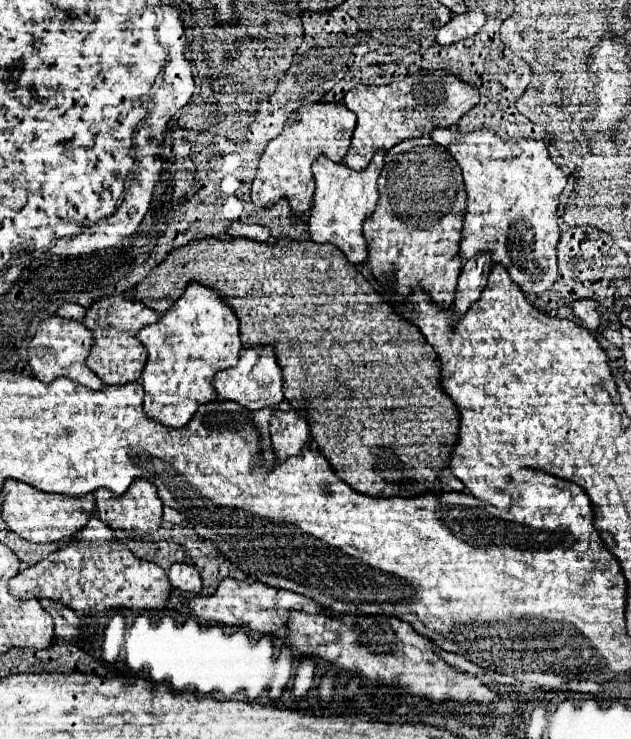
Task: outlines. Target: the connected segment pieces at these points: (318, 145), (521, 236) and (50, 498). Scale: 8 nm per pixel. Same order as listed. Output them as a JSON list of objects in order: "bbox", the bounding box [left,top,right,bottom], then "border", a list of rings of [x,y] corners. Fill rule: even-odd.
[{"bbox":[251,103,355,217],"border":[[[311,103],[291,113],[283,133],[277,139],[269,141],[265,153],[261,155],[259,169],[253,179],[251,201],[257,207],[271,207],[279,199],[287,199],[295,217],[309,211],[315,189],[311,173],[313,161],[317,161],[319,155],[325,155],[327,159],[341,163],[343,157],[347,155],[353,127],[355,127],[355,115],[345,105],[339,103]]]},{"bbox":[433,127,567,295],"border":[[[457,127],[433,129],[433,141],[443,145],[459,163],[463,171],[465,191],[467,191],[467,215],[463,221],[463,239],[459,255],[463,261],[471,259],[479,251],[491,251],[491,261],[503,265],[511,279],[525,295],[541,295],[551,289],[557,279],[557,243],[561,231],[557,225],[557,203],[559,195],[567,183],[565,173],[551,161],[545,141],[521,139],[521,141],[503,141],[489,129],[459,133]]]},{"bbox":[3,479,97,543],"border":[[[7,479],[3,487],[3,519],[7,527],[17,533],[23,539],[29,539],[33,543],[53,543],[53,541],[65,541],[71,539],[79,529],[87,525],[91,515],[97,511],[95,497],[89,493],[85,497],[67,497],[57,493],[45,493],[39,489],[29,487],[27,483]]]}]

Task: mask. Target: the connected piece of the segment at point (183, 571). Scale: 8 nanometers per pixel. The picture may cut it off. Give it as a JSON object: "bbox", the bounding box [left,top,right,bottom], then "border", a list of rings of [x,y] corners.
{"bbox":[169,563,201,595],"border":[[[181,563],[173,565],[169,571],[169,583],[173,589],[179,589],[179,591],[189,591],[195,595],[201,593],[201,577],[197,569],[191,565],[181,565]]]}

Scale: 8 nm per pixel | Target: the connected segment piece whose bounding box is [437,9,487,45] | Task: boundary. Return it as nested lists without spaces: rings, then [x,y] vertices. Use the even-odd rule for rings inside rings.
[[[481,9],[463,13],[463,15],[455,15],[447,25],[443,25],[437,31],[437,43],[439,45],[451,45],[457,43],[459,39],[467,39],[473,37],[475,33],[481,31],[481,27],[485,25],[485,13]]]

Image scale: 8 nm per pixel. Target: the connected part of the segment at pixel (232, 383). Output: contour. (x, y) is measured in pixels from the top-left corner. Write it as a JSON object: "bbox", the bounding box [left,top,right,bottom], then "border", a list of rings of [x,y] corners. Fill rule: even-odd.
{"bbox":[213,345,283,411],"border":[[[261,345],[261,347],[253,347],[253,349],[243,349],[241,359],[235,367],[219,371],[215,375],[213,387],[221,399],[235,401],[249,411],[279,405],[283,401],[283,375],[281,375],[281,367],[277,365],[273,347]]]}

